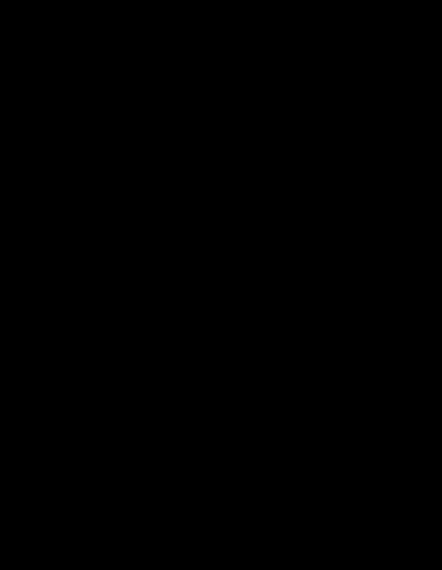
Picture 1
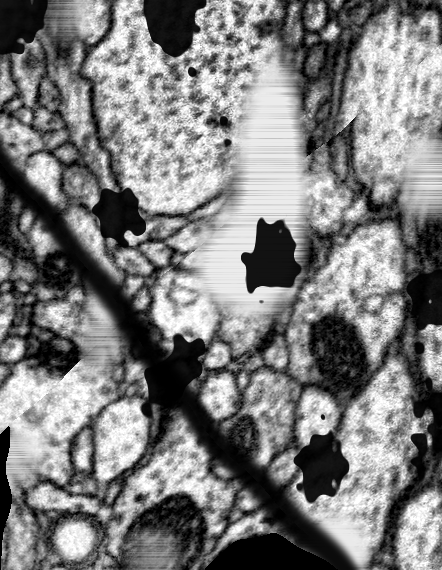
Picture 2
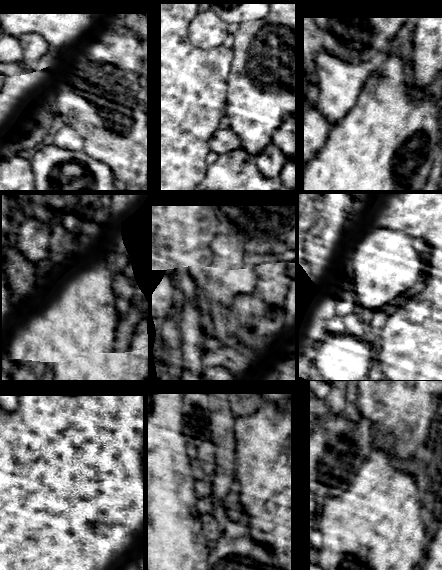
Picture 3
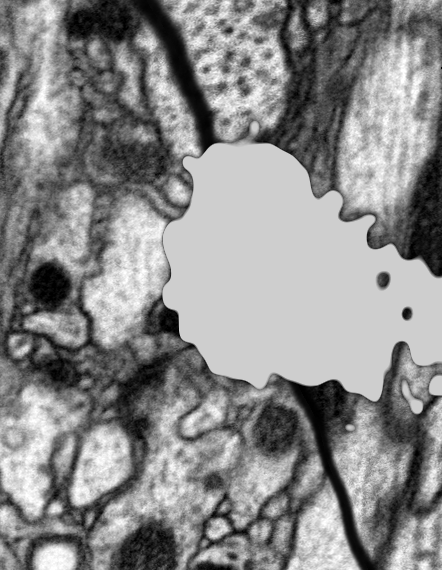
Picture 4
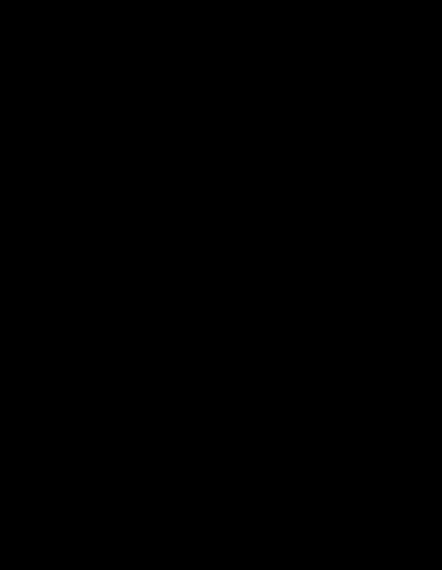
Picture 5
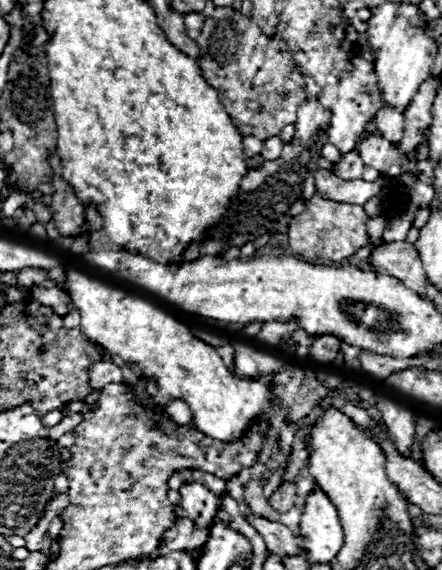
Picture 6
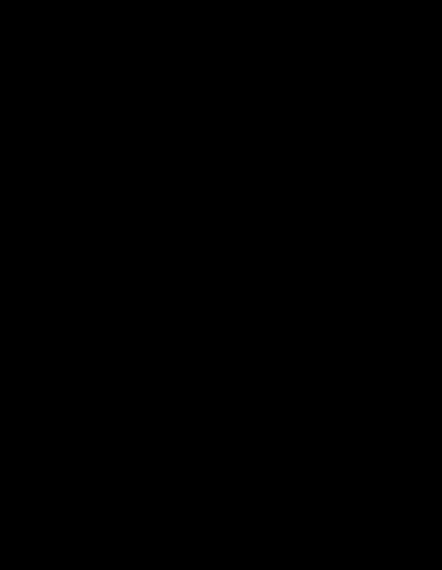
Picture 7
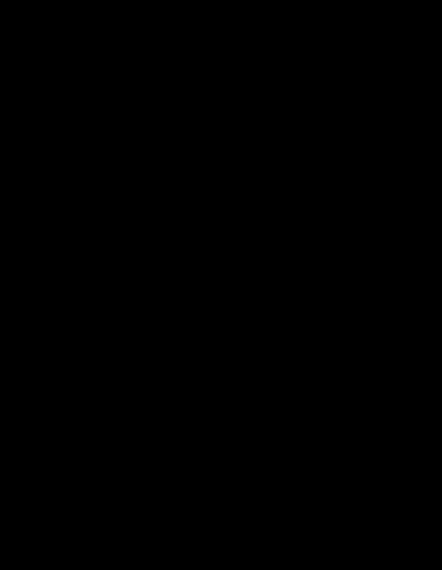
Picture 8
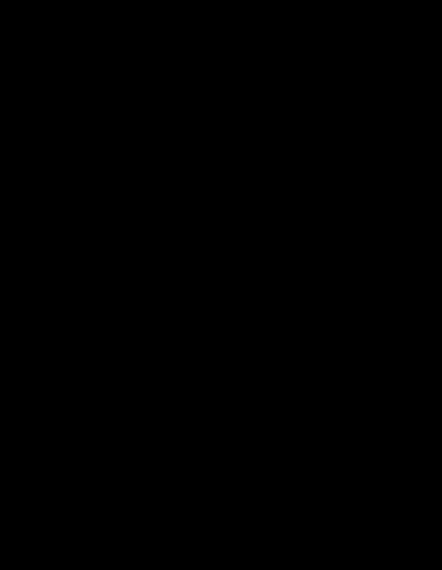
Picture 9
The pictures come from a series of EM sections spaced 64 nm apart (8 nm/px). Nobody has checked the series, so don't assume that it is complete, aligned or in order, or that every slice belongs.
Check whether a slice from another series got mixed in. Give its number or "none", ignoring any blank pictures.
6

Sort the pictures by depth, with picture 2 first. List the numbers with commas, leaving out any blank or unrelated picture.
2, 4, 3

